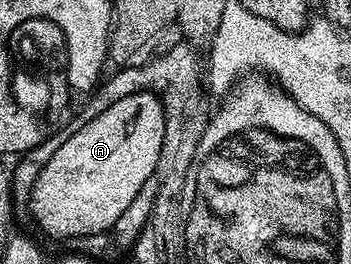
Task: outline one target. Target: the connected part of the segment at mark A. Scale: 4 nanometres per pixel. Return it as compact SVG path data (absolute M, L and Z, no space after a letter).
M139 90L137 94L117 100L94 120L88 120L84 128L70 135L60 148L56 148L55 155L40 172L35 187L28 191L30 214L38 221L39 228L54 238L67 240L90 238L112 228L116 220L120 220L124 208L132 204L136 192L144 188L144 182L156 174L165 131L166 108L163 99L149 90Z

